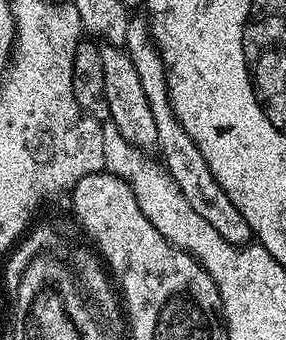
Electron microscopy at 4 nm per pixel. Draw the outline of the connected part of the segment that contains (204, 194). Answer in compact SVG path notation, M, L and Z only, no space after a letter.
M130 19L124 47L135 62L135 70L139 70L139 82L143 82L143 94L147 94L147 102L151 104L151 114L155 116L156 151L161 152L160 163L171 174L175 186L179 186L179 190L183 190L183 198L187 198L187 203L213 229L219 230L220 237L227 243L238 246L250 243L254 239L254 234L251 226L247 226L247 218L243 218L243 214L239 214L239 210L235 210L235 202L231 202L231 198L227 198L223 186L219 186L219 182L215 182L215 174L211 174L211 166L203 158L199 146L195 146L191 136L183 130L179 118L175 118L169 101L165 63L161 61L161 53L154 46L153 37L149 35L148 23L144 19Z

